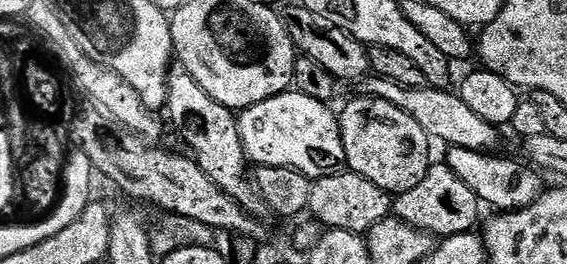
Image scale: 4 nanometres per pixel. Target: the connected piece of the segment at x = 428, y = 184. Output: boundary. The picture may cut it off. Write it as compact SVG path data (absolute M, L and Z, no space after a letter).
M433 164L427 176L412 188L411 191L403 192L393 198L392 213L399 220L411 224L413 228L419 228L423 232L432 234L438 239L456 234L468 234L474 229L477 217L483 211L483 203L451 172L451 168L444 164Z

